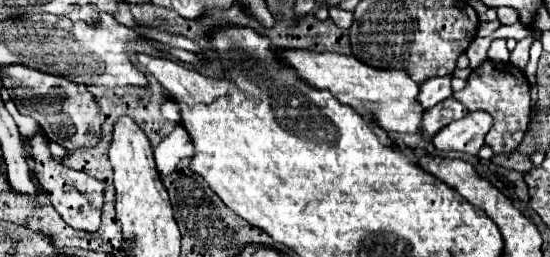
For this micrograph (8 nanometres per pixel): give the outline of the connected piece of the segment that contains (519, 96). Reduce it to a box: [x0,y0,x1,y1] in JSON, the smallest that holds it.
[453,61,531,153]

